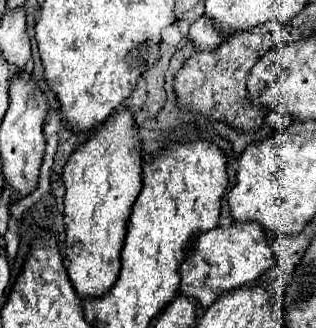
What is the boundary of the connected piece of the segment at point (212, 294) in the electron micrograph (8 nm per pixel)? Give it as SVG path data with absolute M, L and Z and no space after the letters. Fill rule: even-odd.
M235 222L229 228L213 228L201 234L187 254L185 262L179 266L181 274L181 294L193 298L199 308L213 304L223 292L231 292L239 286L253 284L265 272L273 268L273 250L269 236L257 222Z

